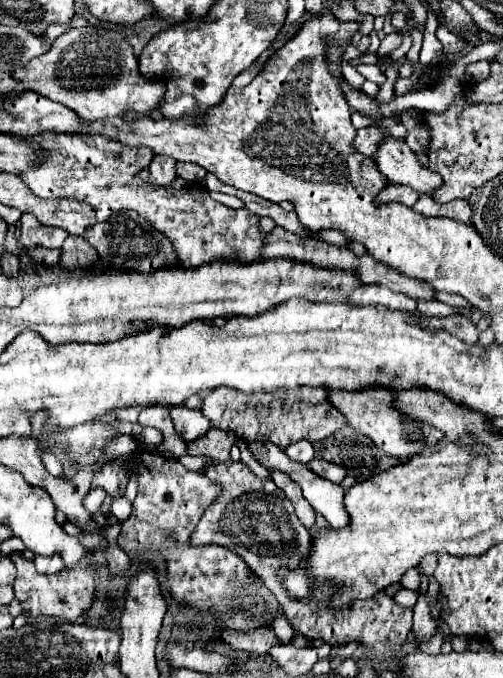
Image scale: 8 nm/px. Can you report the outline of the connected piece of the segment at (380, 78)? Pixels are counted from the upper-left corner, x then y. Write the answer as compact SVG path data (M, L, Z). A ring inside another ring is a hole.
M358 65L356 71L362 73L368 81L374 81L376 85L382 85L386 81L386 75L382 73L382 69L378 65Z

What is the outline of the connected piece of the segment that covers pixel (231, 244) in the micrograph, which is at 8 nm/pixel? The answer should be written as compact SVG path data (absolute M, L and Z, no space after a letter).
M42 133L32 137L32 143L38 143L36 151L40 153L40 161L32 163L26 171L20 173L20 179L28 185L32 193L38 197L52 197L52 199L76 199L82 203L88 203L96 211L98 221L106 221L112 213L118 213L120 209L128 211L134 209L146 221L160 233L164 233L172 241L172 249L176 259L186 265L186 267L198 267L202 263L218 261L218 259L232 259L232 253L236 251L240 261L256 261L258 249L262 249L264 233L260 233L258 227L258 217L250 213L248 209L230 209L222 203L216 203L210 199L208 191L204 189L202 183L196 181L184 181L182 177L176 177L172 185L154 189L149 180L149 164L153 157L153 152L148 147L130 147L122 145L116 139L108 139L102 135L82 135L82 133Z

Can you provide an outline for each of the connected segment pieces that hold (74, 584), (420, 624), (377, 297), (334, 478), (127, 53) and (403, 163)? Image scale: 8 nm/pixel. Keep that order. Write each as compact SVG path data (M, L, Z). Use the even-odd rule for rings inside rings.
M12 551L10 559L16 565L16 579L14 579L14 595L22 603L22 609L28 611L32 617L52 617L62 621L76 621L84 611L92 607L94 591L96 591L96 571L92 567L92 553L82 557L72 569L62 569L54 575L42 575L36 571L34 563L28 561L22 553Z
M422 595L418 597L418 603L414 607L414 633L418 639L430 637L436 633L436 621L430 617L430 607L428 607L428 597Z
M362 285L356 291L352 291L346 301L350 305L382 305L388 309L402 309L408 313L416 313L414 299L410 299L402 293L394 293L380 285Z
M312 459L312 461L308 463L308 469L314 471L314 473L318 473L320 477L332 481L332 483L340 483L340 481L344 479L344 475L348 473L346 467L336 465L336 463L328 463L328 461L324 461L324 459Z
M92 25L66 31L52 43L48 53L28 61L22 69L16 69L12 77L16 77L24 89L66 105L84 121L118 117L128 109L148 113L156 109L166 91L160 81L142 77L132 47L120 31L106 31Z
M384 131L384 141L376 153L378 171L392 185L408 185L420 195L432 195L444 181L438 173L424 167L406 141L396 141Z

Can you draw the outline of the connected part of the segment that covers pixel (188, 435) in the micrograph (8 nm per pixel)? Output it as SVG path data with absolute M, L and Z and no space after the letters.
M170 407L170 417L174 421L176 433L184 441L194 441L202 437L212 425L206 421L200 409L188 409L188 407Z

